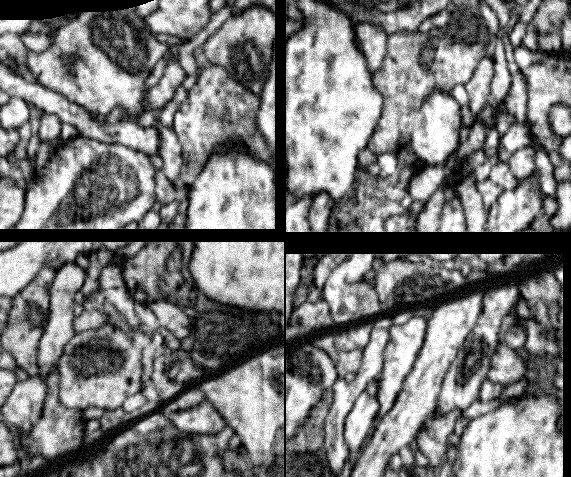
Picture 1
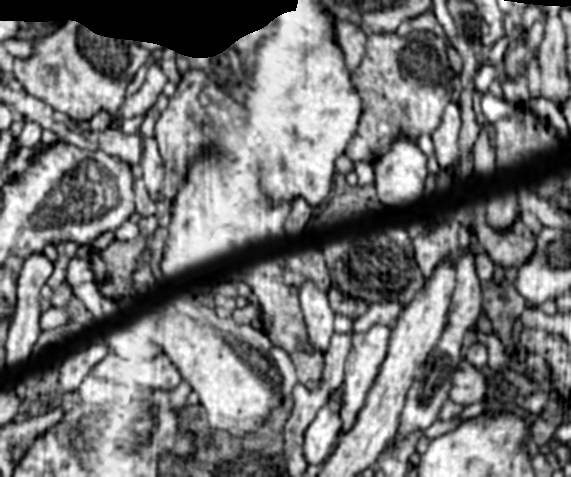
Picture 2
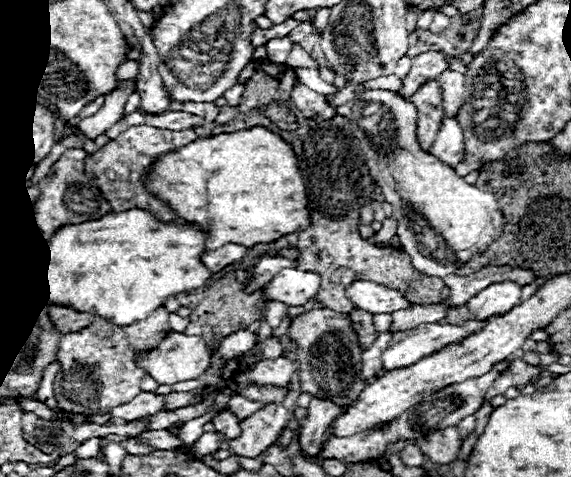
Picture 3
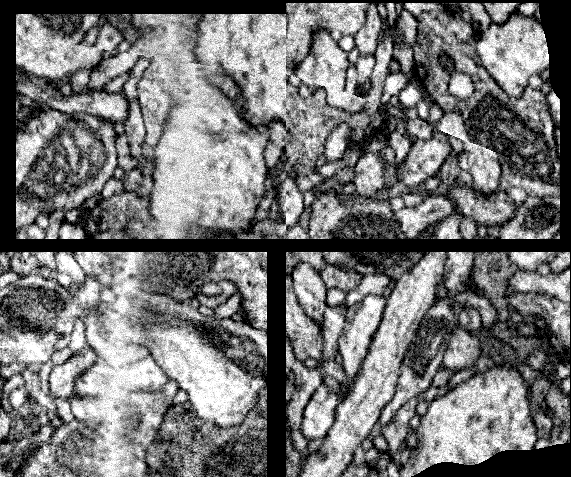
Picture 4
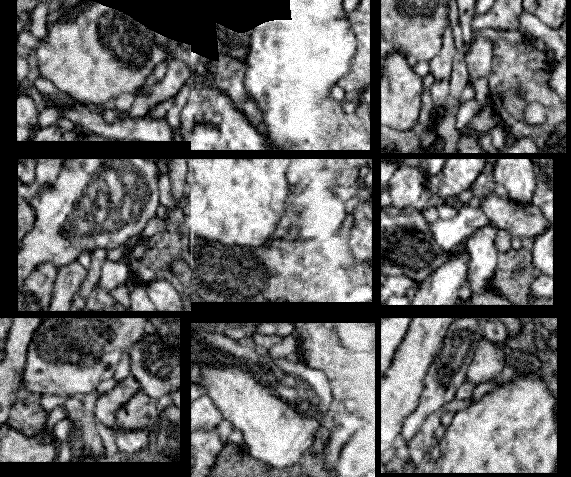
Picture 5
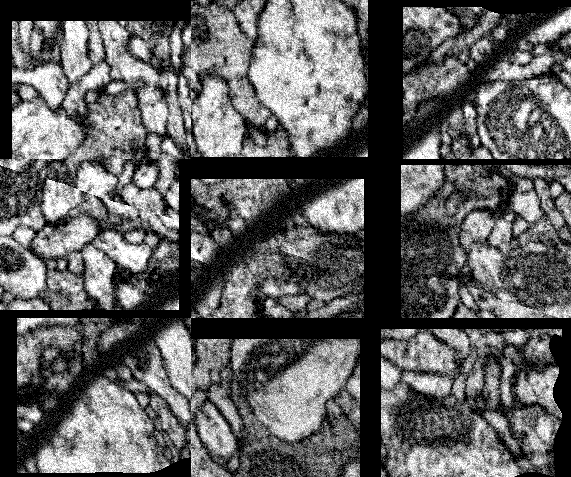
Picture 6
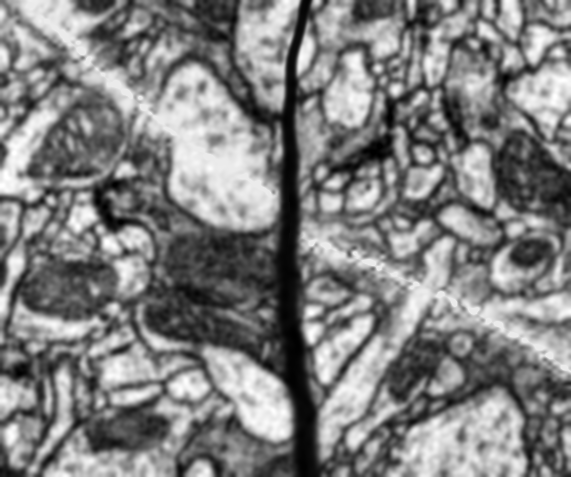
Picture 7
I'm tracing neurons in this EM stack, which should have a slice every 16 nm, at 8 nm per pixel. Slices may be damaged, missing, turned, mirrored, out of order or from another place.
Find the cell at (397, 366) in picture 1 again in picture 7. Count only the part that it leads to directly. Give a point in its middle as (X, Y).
(344, 339)

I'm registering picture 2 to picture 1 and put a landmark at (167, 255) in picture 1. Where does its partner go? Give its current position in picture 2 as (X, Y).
(136, 252)

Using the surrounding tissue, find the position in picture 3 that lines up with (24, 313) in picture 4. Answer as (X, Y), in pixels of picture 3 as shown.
(357, 33)

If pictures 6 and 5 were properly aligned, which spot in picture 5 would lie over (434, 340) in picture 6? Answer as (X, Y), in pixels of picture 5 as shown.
(130, 401)

